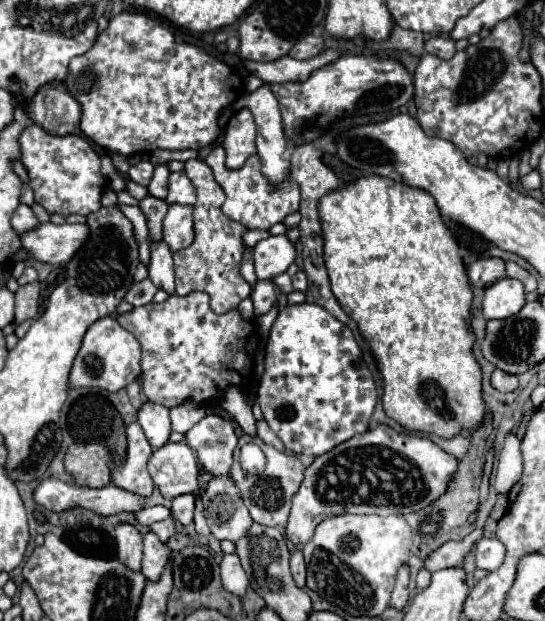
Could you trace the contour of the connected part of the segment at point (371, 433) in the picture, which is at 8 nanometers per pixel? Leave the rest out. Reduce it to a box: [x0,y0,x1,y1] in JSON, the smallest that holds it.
[286,424,458,544]

